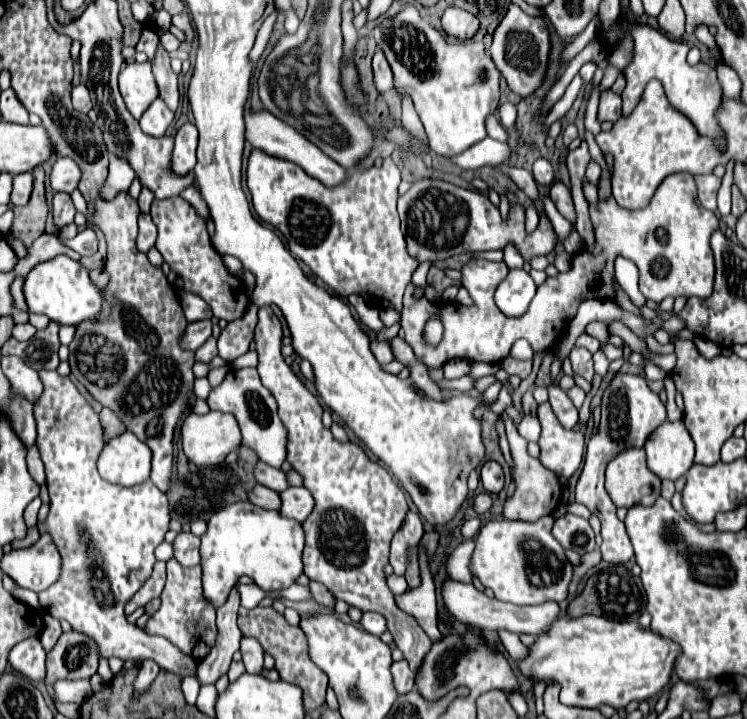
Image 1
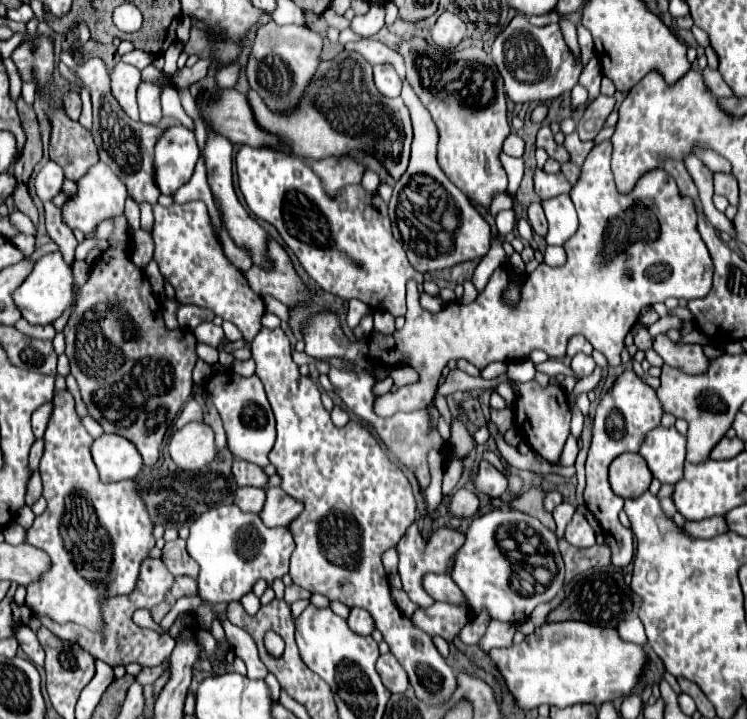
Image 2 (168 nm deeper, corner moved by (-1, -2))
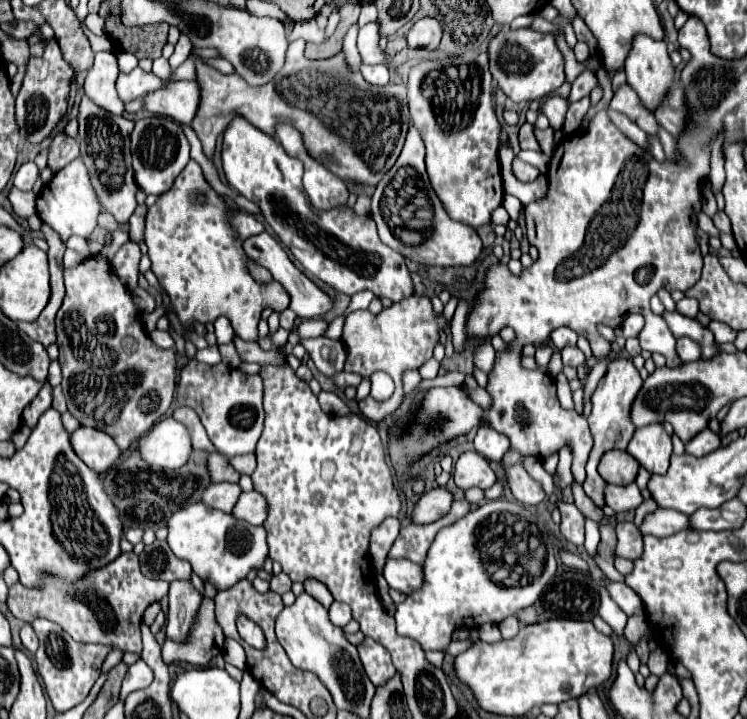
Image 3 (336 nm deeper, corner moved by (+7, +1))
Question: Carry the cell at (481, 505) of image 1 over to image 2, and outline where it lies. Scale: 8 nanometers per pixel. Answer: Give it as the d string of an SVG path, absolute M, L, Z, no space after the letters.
M461 488L449 498L447 508L457 518L469 518L469 516L475 516L475 512L479 508L479 498L477 498L475 492L471 492L467 488Z

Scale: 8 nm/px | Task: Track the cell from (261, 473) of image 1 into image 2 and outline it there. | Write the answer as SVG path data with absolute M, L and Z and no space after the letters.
M235 460L231 470L233 470L233 478L235 478L237 486L263 488L267 484L267 476L265 476L263 468L259 468L257 464L249 464L245 460Z

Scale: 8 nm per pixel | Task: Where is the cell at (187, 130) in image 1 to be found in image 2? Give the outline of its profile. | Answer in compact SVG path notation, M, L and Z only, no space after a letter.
M171 126L163 130L155 144L155 184L161 194L173 196L193 176L199 148L195 134L185 126Z

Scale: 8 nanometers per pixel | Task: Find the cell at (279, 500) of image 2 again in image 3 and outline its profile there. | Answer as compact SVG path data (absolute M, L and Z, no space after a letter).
M249 491L243 493L237 501L237 507L233 509L233 515L237 519L249 521L251 525L263 525L265 523L265 515L267 515L267 503L265 497L257 491Z

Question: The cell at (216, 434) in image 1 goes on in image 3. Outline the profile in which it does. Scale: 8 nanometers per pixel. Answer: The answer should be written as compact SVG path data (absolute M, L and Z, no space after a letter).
M167 417L139 439L137 451L153 469L183 467L193 451L189 429L173 417Z

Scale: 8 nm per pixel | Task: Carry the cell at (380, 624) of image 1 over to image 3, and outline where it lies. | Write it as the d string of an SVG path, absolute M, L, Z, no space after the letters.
M335 601L331 607L329 607L329 619L337 625L337 627L345 627L351 619L353 619L353 615L351 615L351 607L347 605L347 603L339 603L339 601Z

